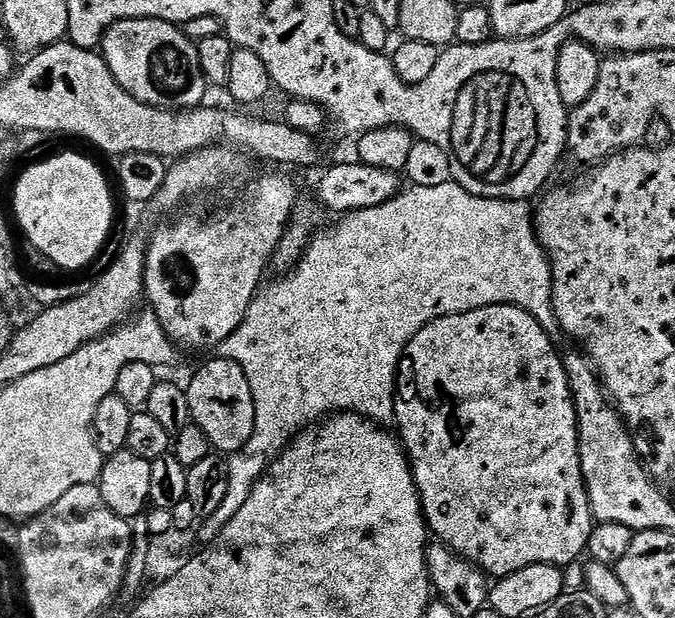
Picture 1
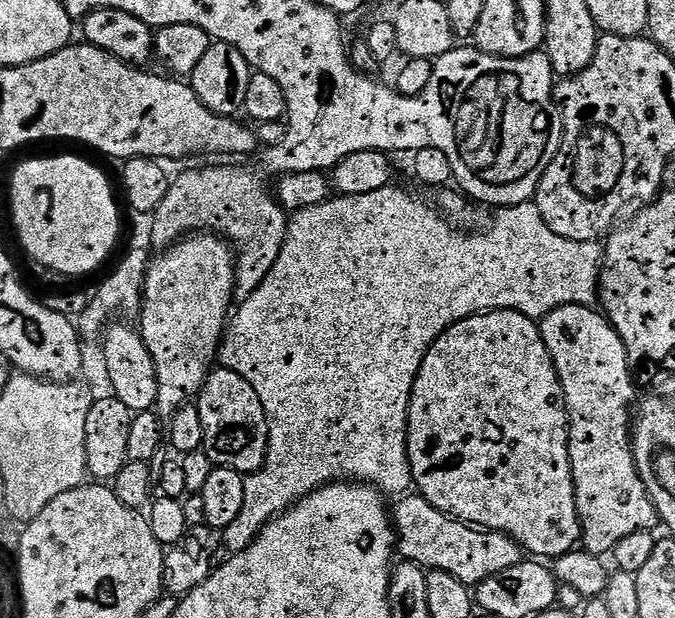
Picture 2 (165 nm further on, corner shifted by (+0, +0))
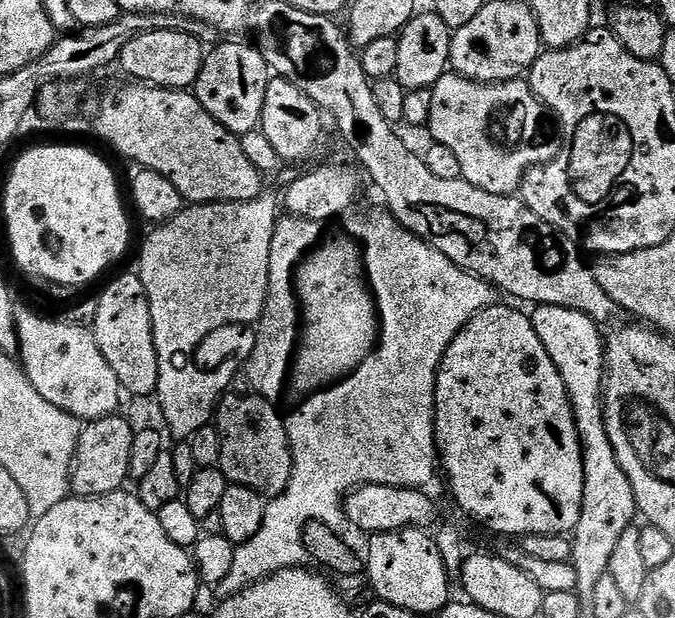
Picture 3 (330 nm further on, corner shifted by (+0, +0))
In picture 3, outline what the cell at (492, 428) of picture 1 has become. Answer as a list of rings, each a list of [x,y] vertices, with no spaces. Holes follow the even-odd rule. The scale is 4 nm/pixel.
[[[499,302],[486,307],[475,316],[450,342],[436,375],[436,451],[442,465],[442,476],[448,479],[448,488],[456,499],[456,504],[468,516],[473,516],[480,524],[485,524],[492,532],[501,532],[504,538],[523,538],[550,534],[563,536],[575,533],[582,514],[582,494],[584,493],[584,448],[580,445],[578,426],[574,418],[572,403],[558,366],[550,362],[538,330],[534,330],[531,315],[516,308],[507,308]]]

